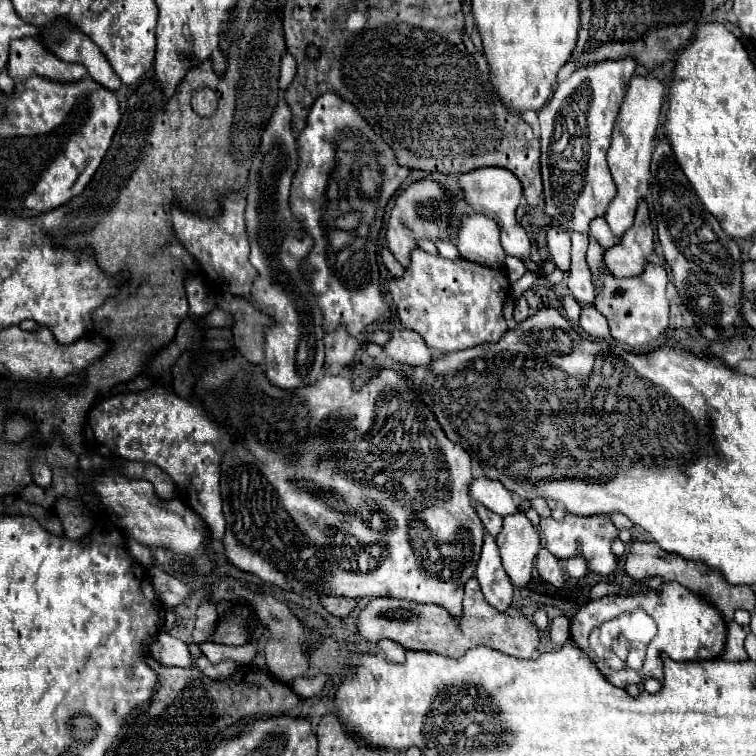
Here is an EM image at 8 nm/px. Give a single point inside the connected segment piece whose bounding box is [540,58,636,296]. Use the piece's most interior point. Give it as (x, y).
(576, 124)

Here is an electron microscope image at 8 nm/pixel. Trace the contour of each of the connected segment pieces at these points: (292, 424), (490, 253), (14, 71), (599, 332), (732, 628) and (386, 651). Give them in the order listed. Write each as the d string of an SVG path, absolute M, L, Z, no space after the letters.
M232 354L224 360L218 360L218 358L198 358L198 364L202 364L206 370L198 376L198 380L194 382L194 392L192 396L198 396L204 406L214 414L216 422L218 424L226 424L226 428L234 434L234 438L238 440L238 446L228 450L224 460L222 460L222 480L220 480L220 488L222 488L222 500L224 500L224 516L226 516L226 536L224 536L224 548L226 548L226 558L238 566L240 570L244 572L252 572L256 574L258 578L270 582L270 584L276 584L280 586L282 590L288 590L288 592L298 592L298 594L306 594L306 596L312 596L312 594L326 594L326 596L346 596L346 598L376 598L376 596L392 596L392 598L402 598L402 600L414 600L414 602L422 602L422 604L440 604L444 608L450 610L452 616L460 616L462 614L462 596L464 596L464 584L462 580L468 580L470 576L474 576L476 572L476 564L478 564L478 558L480 558L480 548L482 548L482 538L484 538L484 526L474 510L474 504L472 504L472 498L468 496L468 484L472 480L472 472L470 472L470 456L468 452L454 444L452 440L448 440L448 436L444 434L442 426L438 424L436 416L430 412L430 408L426 408L426 404L422 404L420 396L414 392L412 388L412 380L406 376L406 372L402 368L382 368L378 370L376 376L368 378L358 390L354 388L352 384L352 378L348 376L324 376L322 380L318 380L314 386L306 386L306 388L300 388L300 390L280 390L276 386L272 386L268 380L266 380L266 374L262 370L262 366L256 366L252 362L248 362L244 356L240 354Z
M464 216L456 244L462 258L476 264L486 264L488 268L504 268L506 254L500 244L500 228L488 216Z
M28 36L14 40L10 44L10 58L8 58L8 74L14 80L26 80L32 74L46 76L50 80L80 80L86 76L86 68L82 64L70 64L56 58L40 38Z
M594 306L582 310L580 326L586 334L590 334L596 340L608 340L610 338L610 328L608 328L606 320L602 318L602 314Z
M736 622L728 624L728 634L726 634L726 644L724 644L724 652L720 654L722 660L728 662L742 662L748 660L748 654L744 650L744 638L746 638L746 630L742 626L738 626Z
M382 639L378 642L377 646L380 649L380 652L390 660L390 662L402 662L404 660L404 648L400 644L388 640Z

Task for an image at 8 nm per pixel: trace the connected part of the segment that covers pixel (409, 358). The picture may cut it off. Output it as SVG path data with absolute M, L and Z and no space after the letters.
M392 328L392 338L384 346L384 352L408 368L426 368L432 360L432 352L426 348L426 342L422 342L422 336L406 328Z

